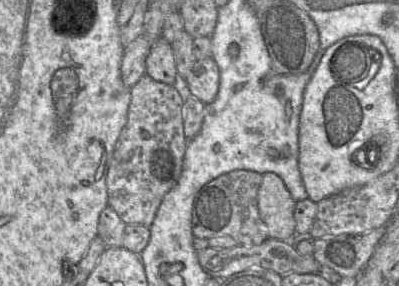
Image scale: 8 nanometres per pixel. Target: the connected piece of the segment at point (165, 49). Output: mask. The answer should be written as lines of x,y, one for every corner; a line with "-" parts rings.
160,37
151,47
146,59
146,73
156,81
174,85
177,67
174,52
167,40

